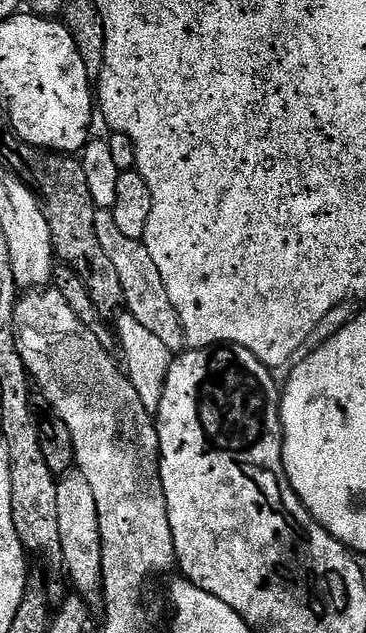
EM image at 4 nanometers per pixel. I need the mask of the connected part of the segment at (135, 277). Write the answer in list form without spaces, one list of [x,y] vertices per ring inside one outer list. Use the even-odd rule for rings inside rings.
[[[110,209],[96,210],[96,237],[100,237],[104,253],[108,253],[112,265],[116,265],[125,310],[136,317],[136,321],[140,321],[144,329],[156,333],[156,337],[160,337],[160,341],[164,341],[164,345],[168,345],[172,353],[181,352],[187,346],[186,335],[182,332],[182,322],[168,297],[168,289],[164,289],[160,269],[156,269],[156,261],[152,261],[152,253],[148,253],[146,244],[141,239],[124,237],[124,233],[120,233],[116,225],[113,210]]]

